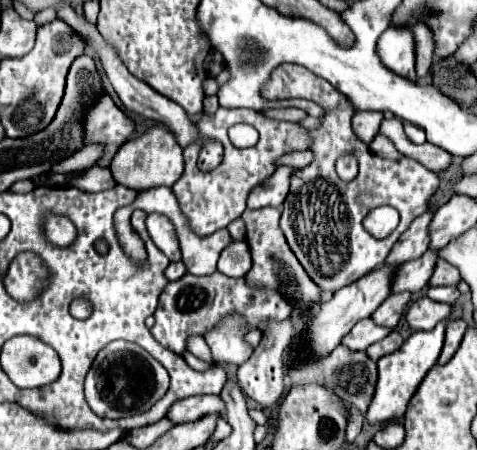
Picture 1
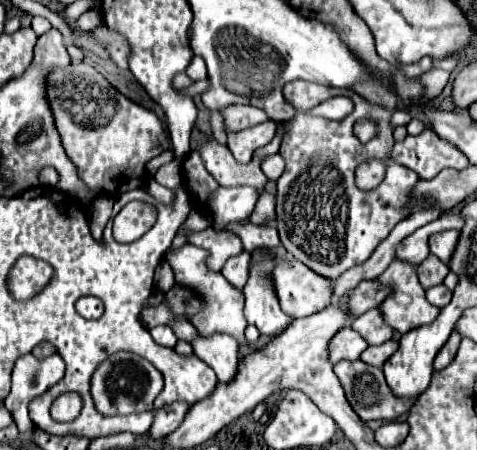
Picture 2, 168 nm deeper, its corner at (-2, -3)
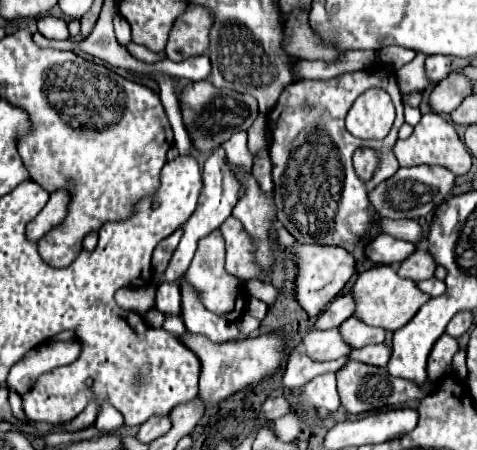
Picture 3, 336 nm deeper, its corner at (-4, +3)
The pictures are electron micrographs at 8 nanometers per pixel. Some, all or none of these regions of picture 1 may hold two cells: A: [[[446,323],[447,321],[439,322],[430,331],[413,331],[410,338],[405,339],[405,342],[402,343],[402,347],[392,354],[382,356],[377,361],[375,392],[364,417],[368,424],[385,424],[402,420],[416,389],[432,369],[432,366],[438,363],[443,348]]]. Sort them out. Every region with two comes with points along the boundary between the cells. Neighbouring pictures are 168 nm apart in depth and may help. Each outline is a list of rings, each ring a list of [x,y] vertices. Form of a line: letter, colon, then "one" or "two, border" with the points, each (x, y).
A: one

